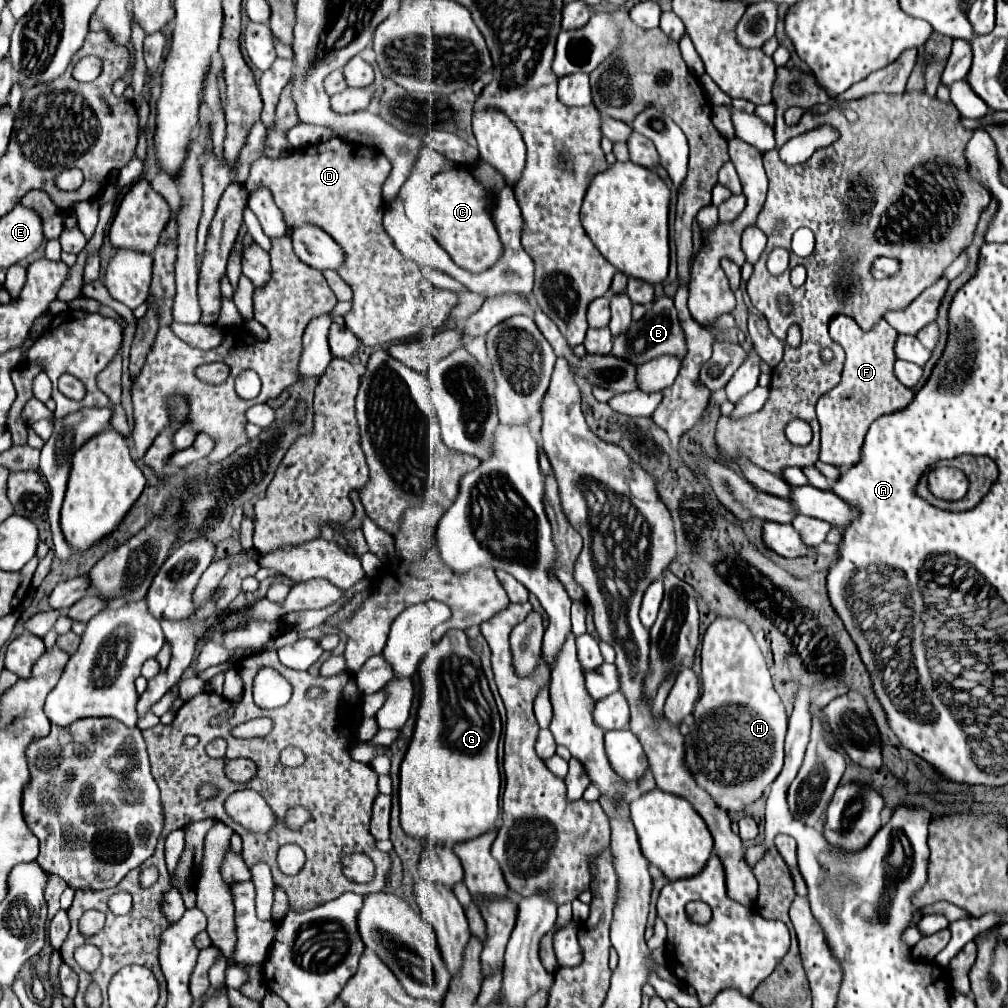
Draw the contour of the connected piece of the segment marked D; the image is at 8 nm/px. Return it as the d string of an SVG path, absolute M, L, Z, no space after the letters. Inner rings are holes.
M330 138L316 146L298 148L280 160L266 156L254 160L250 176L244 182L248 196L254 188L270 188L290 228L316 224L340 244L344 262L336 268L336 274L354 292L352 308L344 316L344 322L366 346L416 338L426 330L436 332L458 304L456 292L436 288L426 280L420 272L422 266L404 258L386 234L382 226L382 184L388 176L390 162L380 152L342 138Z

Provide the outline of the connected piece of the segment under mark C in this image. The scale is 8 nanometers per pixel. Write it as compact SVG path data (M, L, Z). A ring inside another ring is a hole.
M464 166L446 170L430 181L414 178L410 172L398 198L404 202L410 223L421 224L422 230L430 232L430 236L450 254L456 266L468 272L484 272L500 258L502 244L490 214L492 198Z

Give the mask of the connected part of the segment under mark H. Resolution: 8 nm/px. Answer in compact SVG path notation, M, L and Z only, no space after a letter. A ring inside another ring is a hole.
M716 618L702 638L700 656L702 694L692 712L694 726L686 736L684 762L690 768L698 786L710 792L710 796L722 810L726 810L728 814L736 814L754 804L782 770L788 716L778 692L772 686L772 678L764 662L764 656L744 622L732 618Z

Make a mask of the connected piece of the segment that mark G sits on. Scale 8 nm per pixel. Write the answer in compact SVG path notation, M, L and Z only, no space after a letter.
M448 630L440 642L432 644L418 670L422 684L418 720L400 766L400 822L408 836L436 846L454 846L456 842L482 836L496 826L500 794L500 770L496 760L502 732L500 714L482 672L480 658L468 646L468 636L462 630Z

